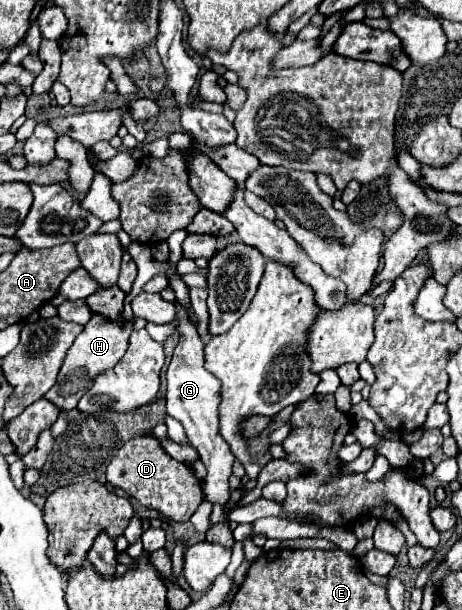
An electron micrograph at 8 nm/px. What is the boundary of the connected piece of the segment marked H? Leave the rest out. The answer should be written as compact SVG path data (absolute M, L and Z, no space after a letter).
M92 315L92 319L84 325L82 333L70 347L64 365L58 373L56 385L44 397L50 399L58 409L76 409L80 397L86 393L86 389L90 389L90 385L94 385L94 377L108 371L122 359L122 355L128 349L128 337L132 331L134 331L134 317L126 321L122 315L118 317L118 321L102 321L102 317Z

